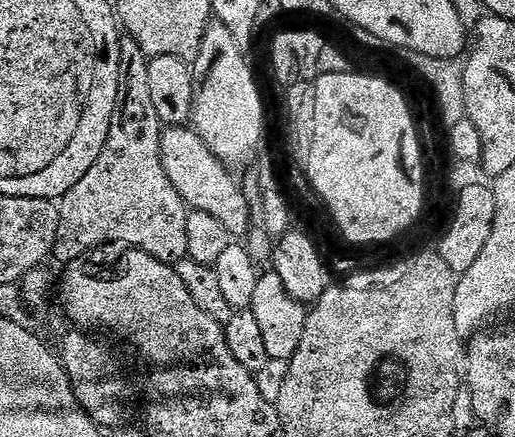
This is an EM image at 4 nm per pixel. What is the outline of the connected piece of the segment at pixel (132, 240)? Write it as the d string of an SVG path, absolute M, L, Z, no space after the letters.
M120 37L117 104L111 117L105 148L101 148L101 156L97 156L93 168L89 168L89 172L85 172L79 183L68 194L64 194L58 203L59 223L53 258L59 264L77 260L83 254L91 254L94 246L103 246L106 242L120 242L120 247L143 250L168 264L179 264L179 261L187 258L185 220L189 207L177 188L173 188L169 176L165 176L165 164L161 164L161 140L165 127L157 116L157 108L153 108L153 96L149 96L148 61L147 55L141 52L132 38Z

